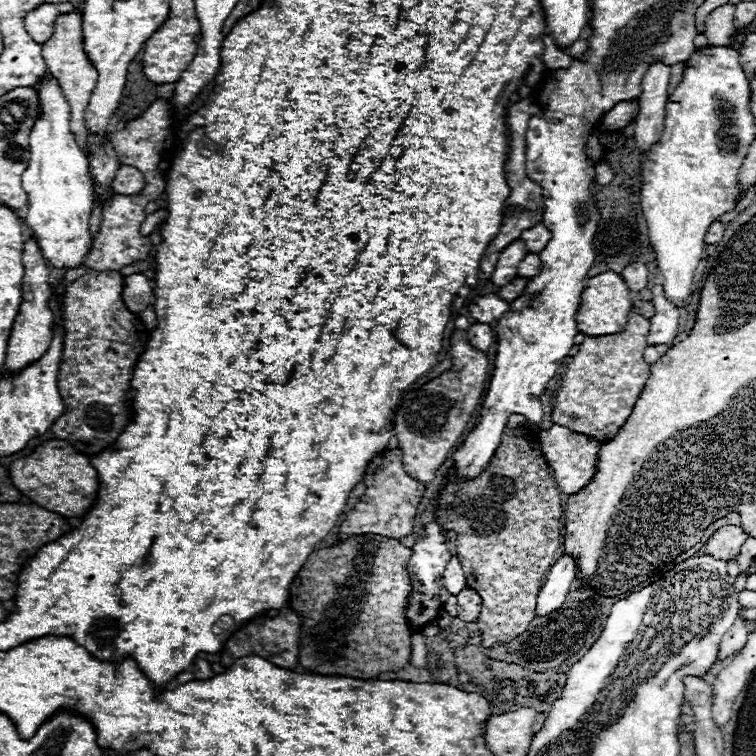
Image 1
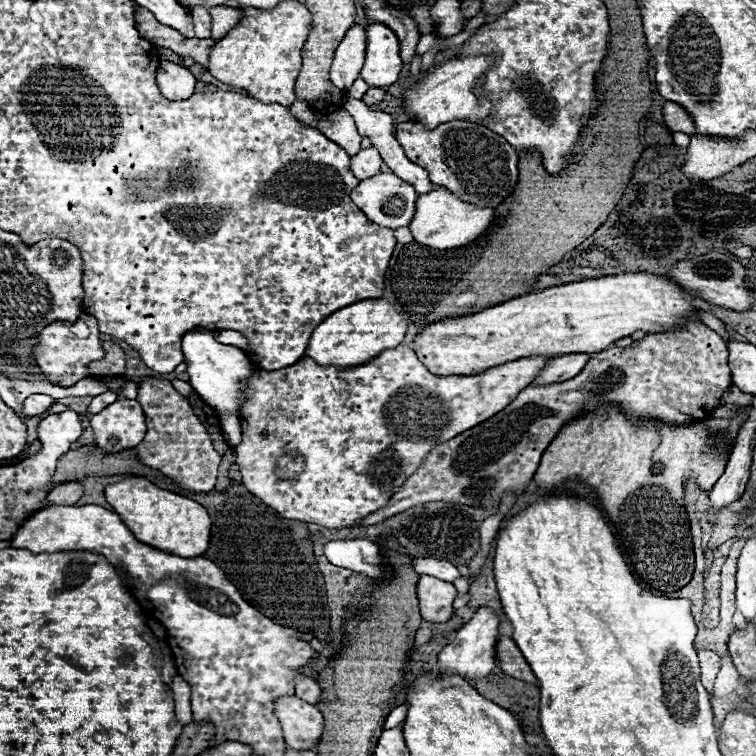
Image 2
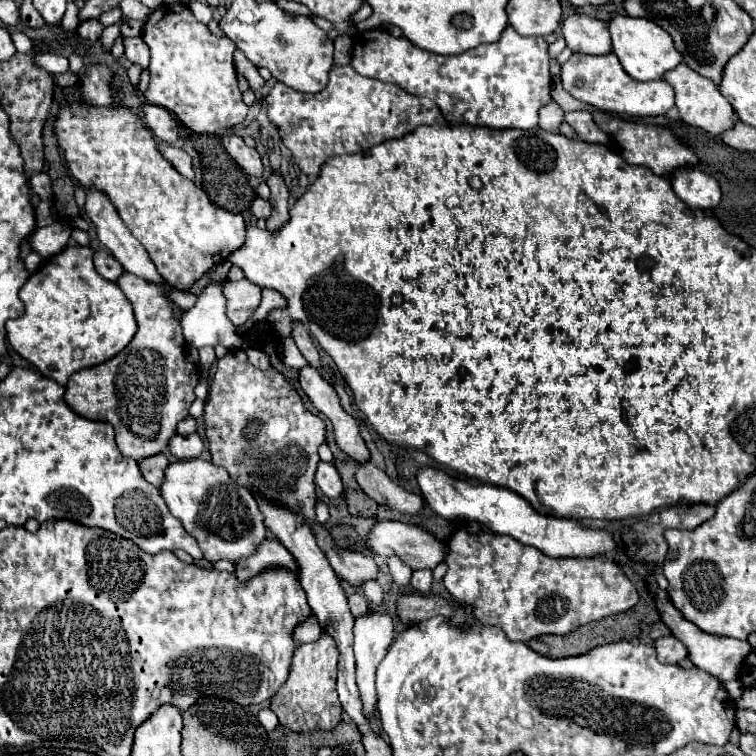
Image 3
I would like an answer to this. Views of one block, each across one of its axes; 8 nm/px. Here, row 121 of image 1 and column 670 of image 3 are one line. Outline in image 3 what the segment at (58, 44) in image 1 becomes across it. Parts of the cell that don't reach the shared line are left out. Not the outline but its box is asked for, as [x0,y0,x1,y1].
[664,64,734,136]

